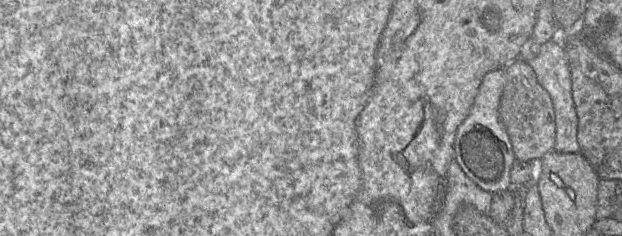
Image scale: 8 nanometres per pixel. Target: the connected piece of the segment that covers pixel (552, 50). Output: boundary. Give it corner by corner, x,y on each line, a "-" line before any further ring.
558,39
550,40
541,45
537,56
527,61
534,70
539,84
548,92
555,113
554,150
560,153
580,153
577,140
578,117
572,96
572,80
568,57

